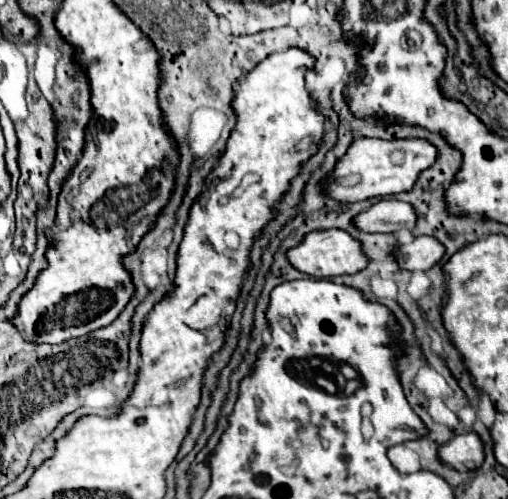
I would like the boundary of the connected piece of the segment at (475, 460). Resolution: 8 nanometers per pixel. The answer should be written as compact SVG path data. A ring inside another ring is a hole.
M475 433L457 435L437 449L437 457L443 461L443 465L459 473L473 471L483 463L483 443Z

